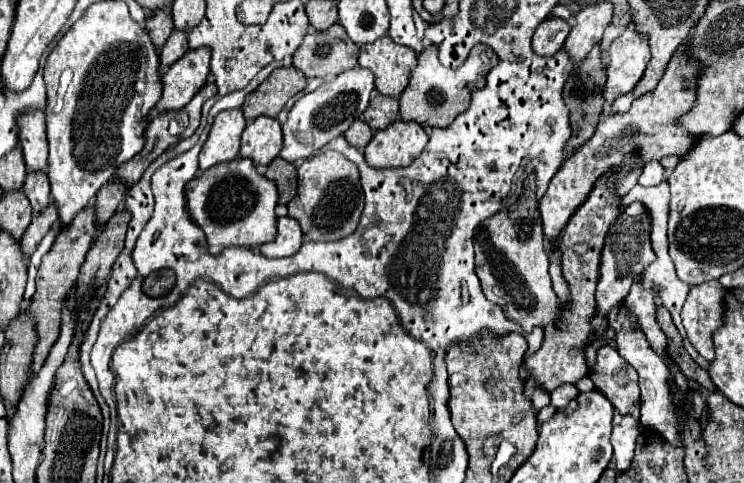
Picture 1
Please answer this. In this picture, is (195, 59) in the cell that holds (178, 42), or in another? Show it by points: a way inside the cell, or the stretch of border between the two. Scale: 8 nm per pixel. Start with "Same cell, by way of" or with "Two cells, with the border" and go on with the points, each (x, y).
Two cells, with the border (161, 72), (166, 71), (172, 64), (175, 64), (185, 53), (187, 53), (187, 51), (189, 51), (189, 49)

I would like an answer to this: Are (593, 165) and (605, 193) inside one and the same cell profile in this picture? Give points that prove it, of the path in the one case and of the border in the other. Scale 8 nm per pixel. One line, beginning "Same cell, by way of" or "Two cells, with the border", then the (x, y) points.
Two cells, with the border (600, 180), (607, 171), (621, 168), (625, 155), (633, 150), (639, 152), (643, 165)

